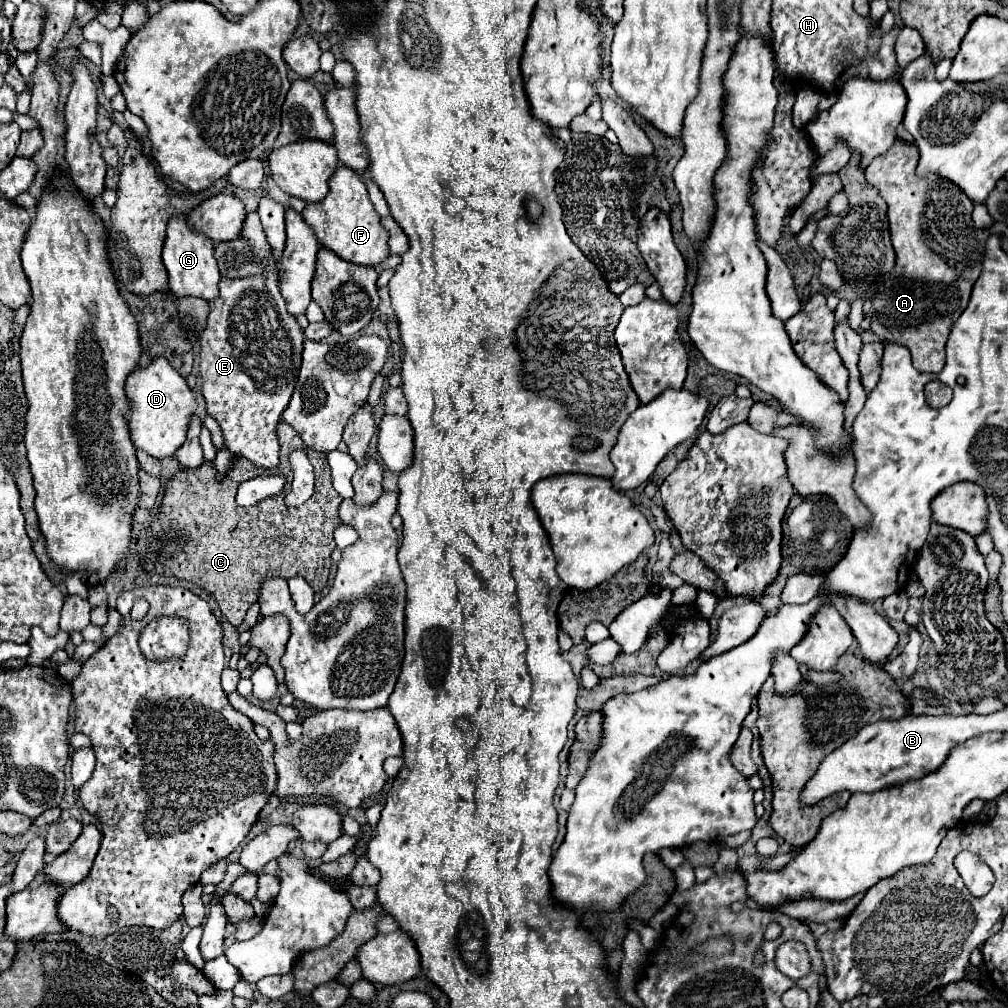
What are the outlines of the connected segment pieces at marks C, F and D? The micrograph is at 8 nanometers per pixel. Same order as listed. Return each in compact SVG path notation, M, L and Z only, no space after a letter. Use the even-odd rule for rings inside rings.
M279 425L277 435L281 443L281 463L271 475L285 475L287 483L281 493L249 509L237 507L237 485L259 477L261 469L245 459L235 459L231 471L219 483L213 463L205 460L200 467L183 469L167 481L159 515L137 539L139 561L147 571L195 581L217 599L221 613L235 627L259 599L259 589L269 579L291 579L299 575L313 587L313 591L321 591L327 585L331 551L335 549L333 531L343 525L339 517L343 499L331 485L327 453L321 455L321 451L309 451L309 447L301 443L297 431L289 425ZM295 447L307 449L315 467L315 493L297 509L285 507L283 503L292 483L287 455Z
M341 165L329 181L329 195L319 203L307 203L303 209L303 219L309 227L317 233L317 239L327 249L335 251L345 261L357 263L357 265L379 265L385 257L389 257L389 245L387 245L387 231L379 223L379 215L373 209L373 203L369 199L369 191L365 187L365 181L349 167ZM339 211L343 217L333 217L331 213Z
M153 359L145 369L135 369L125 383L127 397L131 401L129 411L129 431L137 449L147 451L149 455L163 459L175 455L177 449L185 443L189 431L189 419L197 409L197 397L189 389L185 377L175 371L167 359Z

